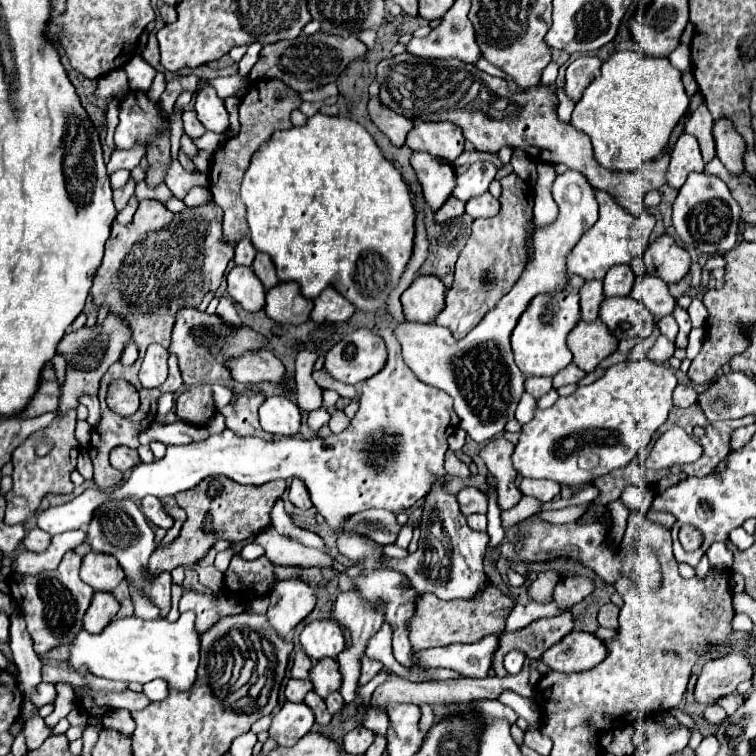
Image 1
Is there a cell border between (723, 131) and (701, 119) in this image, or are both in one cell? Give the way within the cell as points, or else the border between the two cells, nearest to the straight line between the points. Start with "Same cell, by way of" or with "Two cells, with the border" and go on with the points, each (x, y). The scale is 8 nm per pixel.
Two cells, with the border (714, 117), (712, 135), (713, 142), (715, 143), (716, 148), (716, 156)

